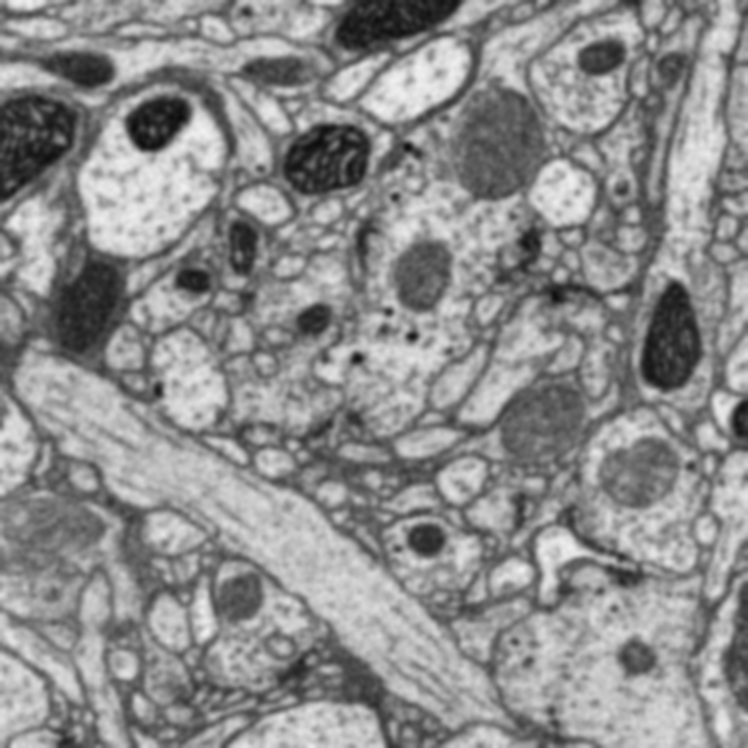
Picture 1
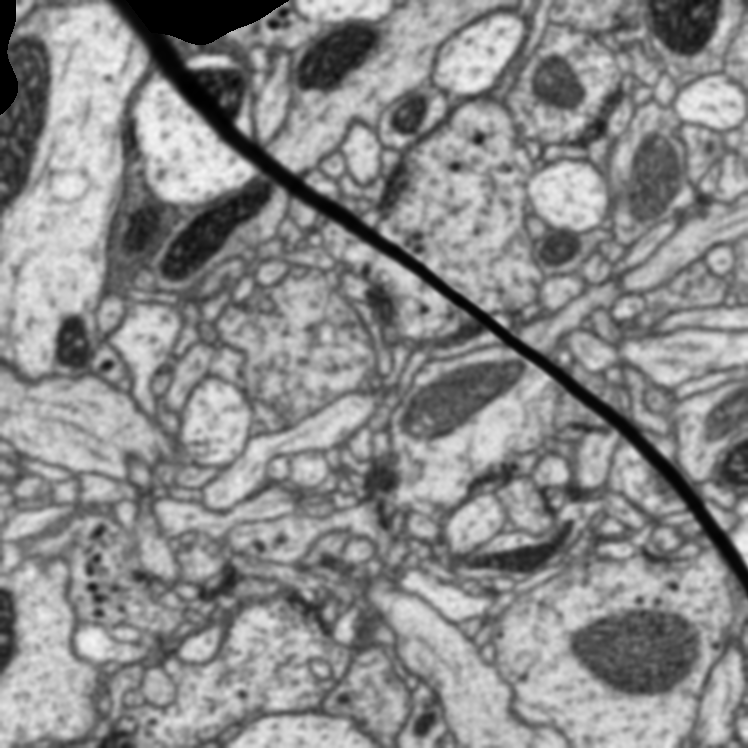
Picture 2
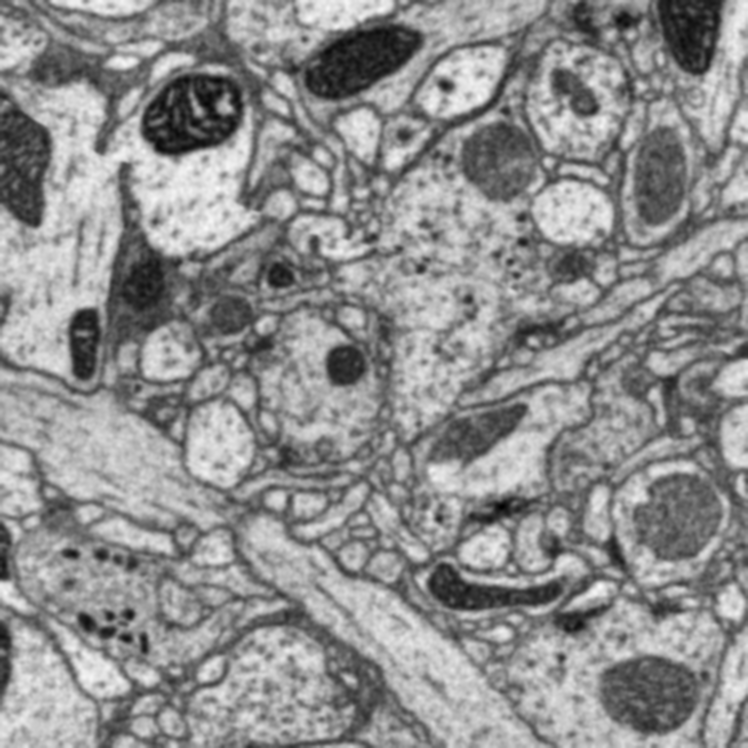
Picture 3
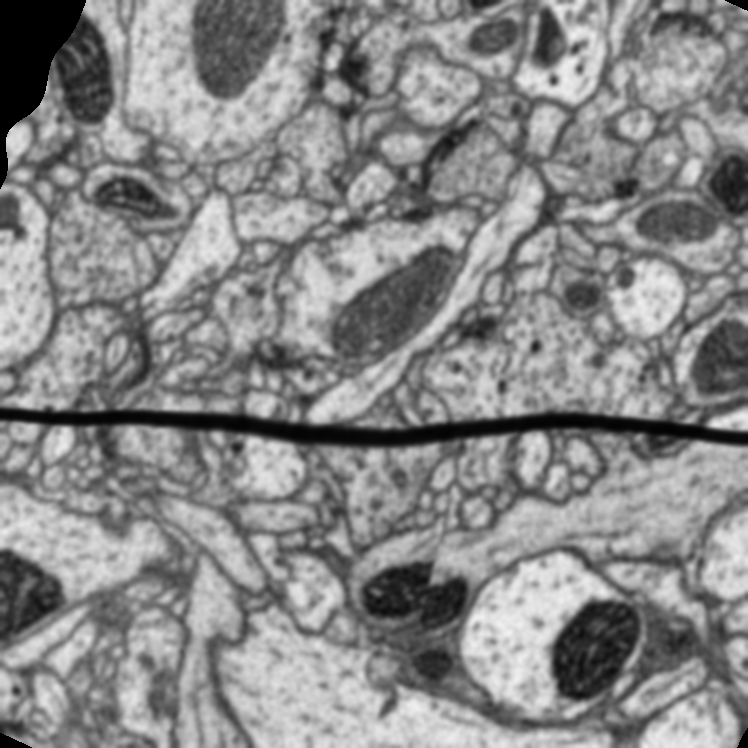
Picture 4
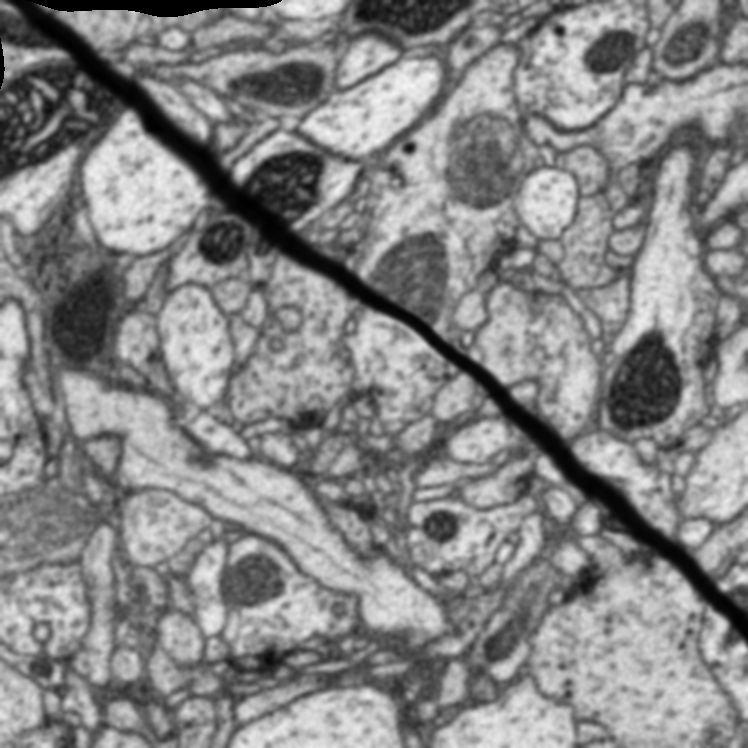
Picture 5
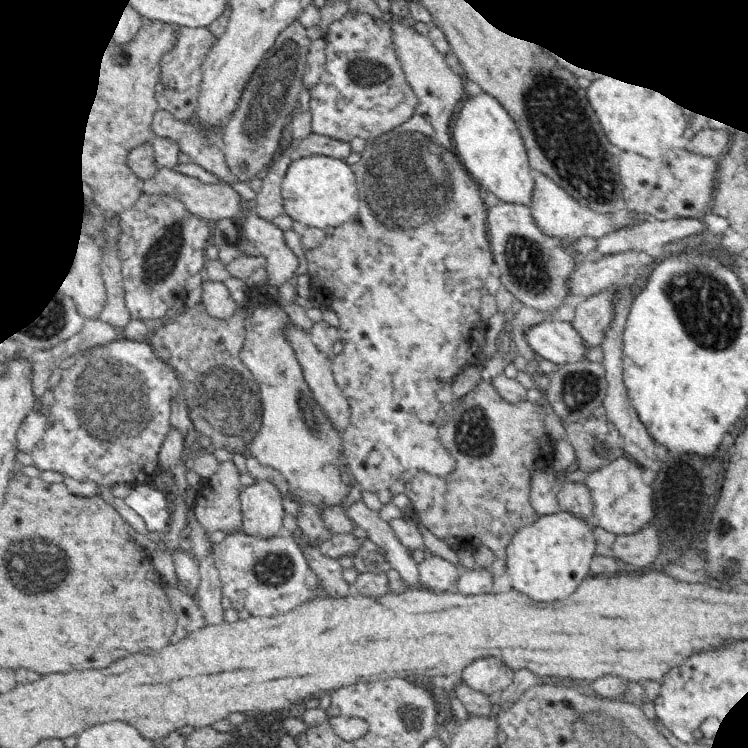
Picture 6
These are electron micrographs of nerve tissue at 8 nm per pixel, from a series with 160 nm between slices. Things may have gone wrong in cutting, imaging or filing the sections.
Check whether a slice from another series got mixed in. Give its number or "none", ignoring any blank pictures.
none

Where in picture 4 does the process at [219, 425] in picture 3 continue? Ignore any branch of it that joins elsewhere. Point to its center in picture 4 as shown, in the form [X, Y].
[261, 462]

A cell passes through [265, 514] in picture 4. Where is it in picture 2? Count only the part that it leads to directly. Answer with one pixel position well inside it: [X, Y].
[195, 364]

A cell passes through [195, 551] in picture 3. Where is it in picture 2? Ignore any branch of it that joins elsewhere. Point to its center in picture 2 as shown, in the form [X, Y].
[330, 428]

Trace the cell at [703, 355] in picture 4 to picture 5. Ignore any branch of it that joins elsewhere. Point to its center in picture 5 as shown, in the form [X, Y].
[573, 67]

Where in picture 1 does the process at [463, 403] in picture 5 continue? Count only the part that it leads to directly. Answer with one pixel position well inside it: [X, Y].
[452, 388]

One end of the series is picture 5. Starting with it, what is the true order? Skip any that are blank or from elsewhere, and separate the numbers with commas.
5, 1, 6, 3, 2, 4

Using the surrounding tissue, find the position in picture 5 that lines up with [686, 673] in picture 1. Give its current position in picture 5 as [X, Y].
[700, 658]

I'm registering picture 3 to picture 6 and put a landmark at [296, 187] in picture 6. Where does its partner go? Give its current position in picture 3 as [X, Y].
[590, 225]

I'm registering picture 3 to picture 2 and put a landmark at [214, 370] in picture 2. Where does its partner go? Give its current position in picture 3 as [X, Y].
[225, 410]

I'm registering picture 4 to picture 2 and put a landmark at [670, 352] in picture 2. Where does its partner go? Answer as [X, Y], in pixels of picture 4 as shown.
[555, 113]

